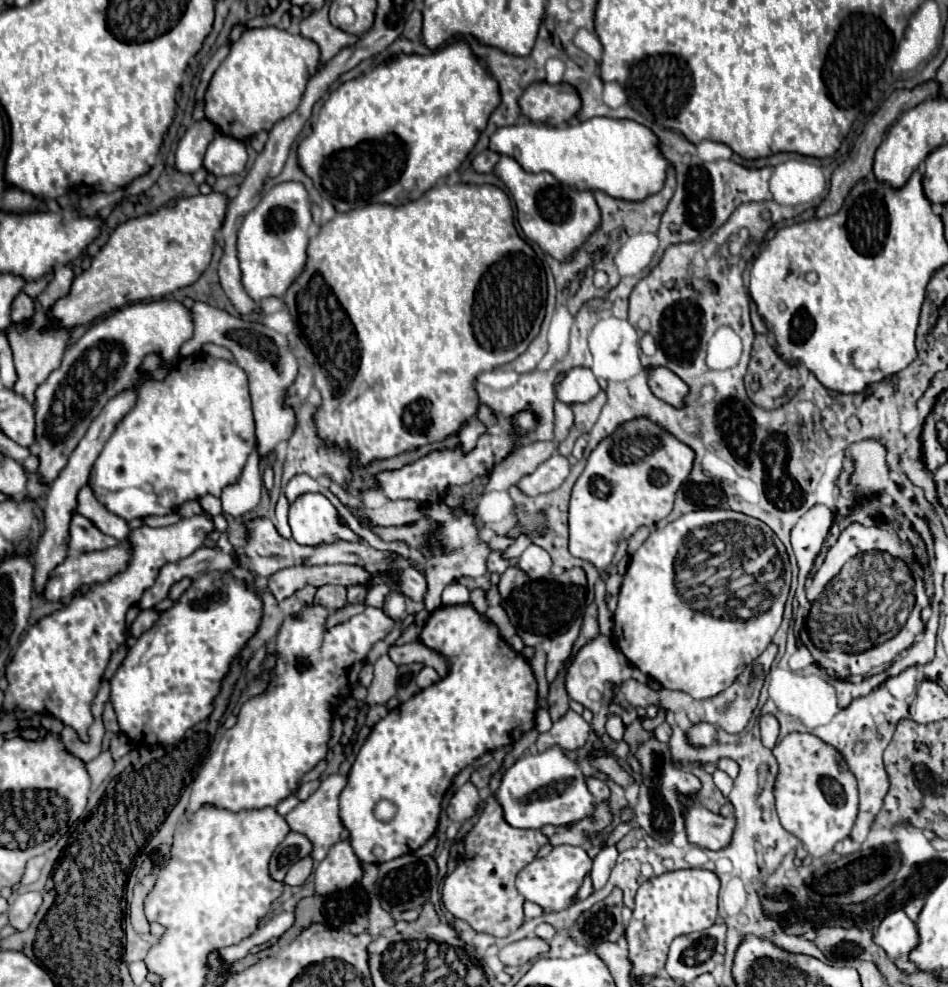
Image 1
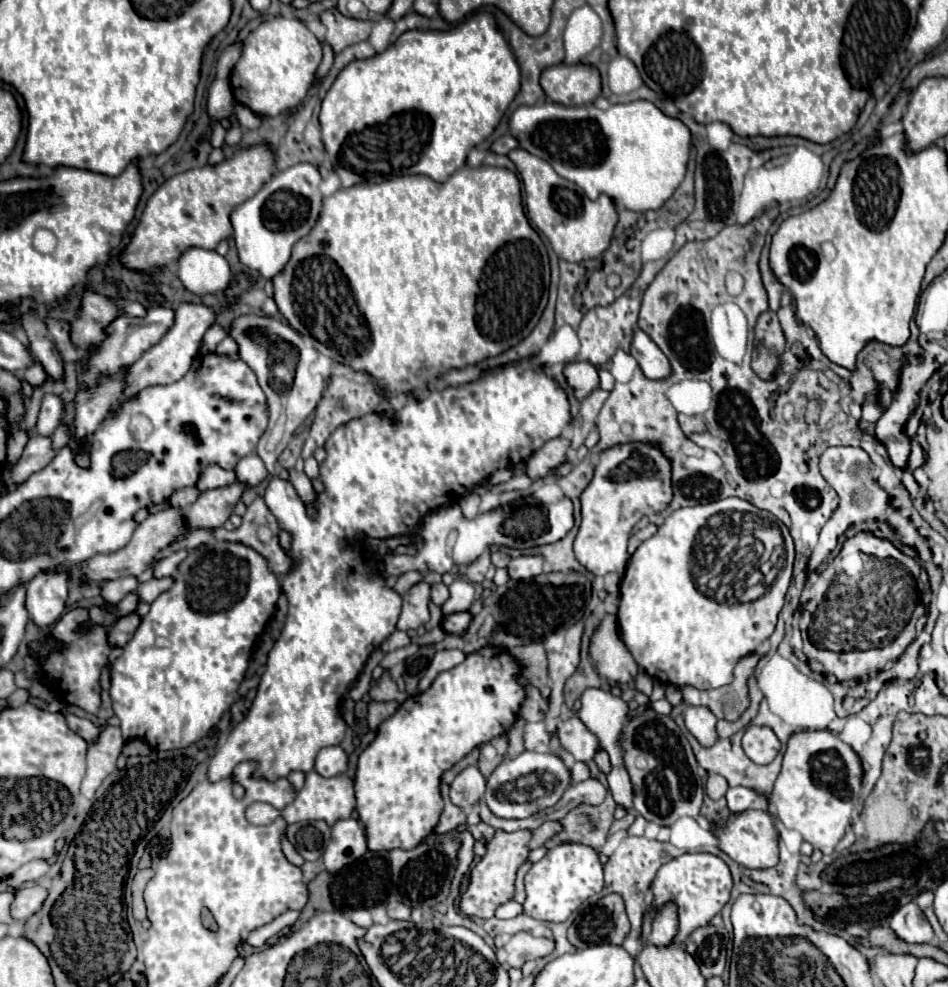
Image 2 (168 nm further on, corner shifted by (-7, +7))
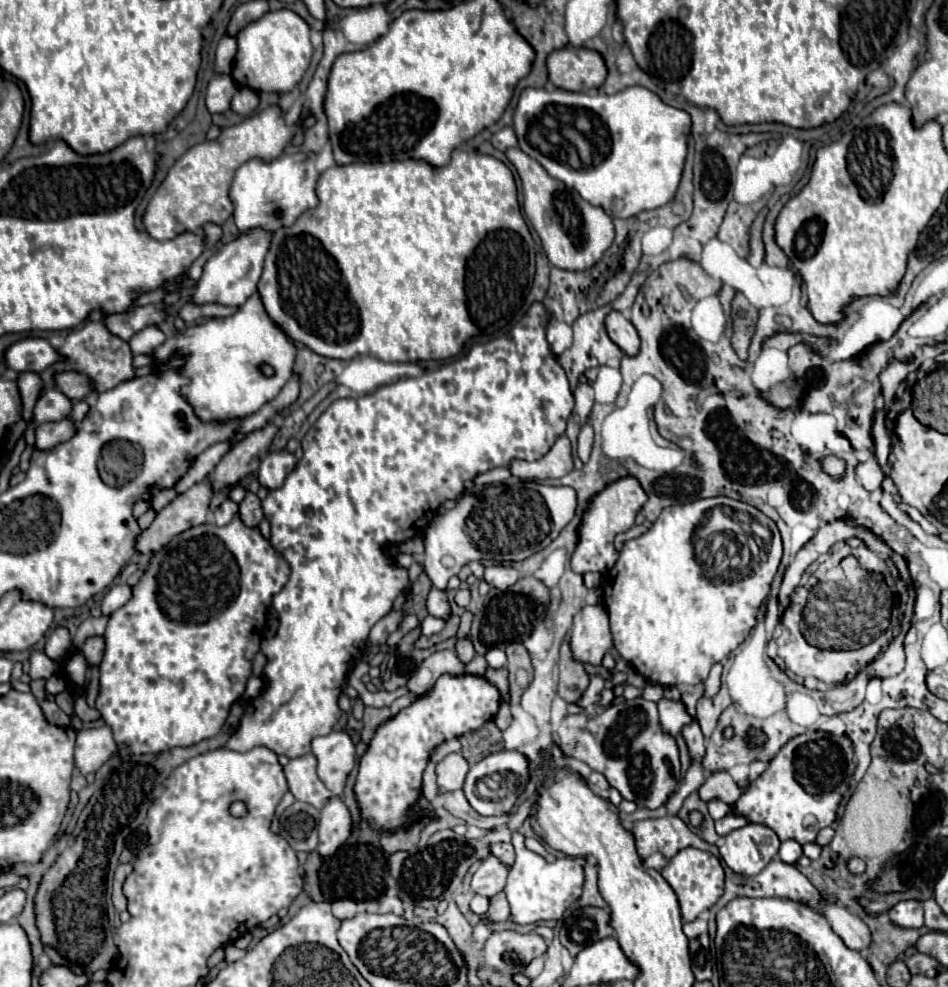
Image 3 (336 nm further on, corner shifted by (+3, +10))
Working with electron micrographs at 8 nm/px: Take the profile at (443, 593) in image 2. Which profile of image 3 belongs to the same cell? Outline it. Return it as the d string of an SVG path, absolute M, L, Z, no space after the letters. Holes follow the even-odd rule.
M432 586L430 594L428 594L428 600L426 600L426 606L428 606L428 612L432 616L438 616L438 618L446 618L450 614L450 606L448 606L448 598L446 598L446 592L438 590Z

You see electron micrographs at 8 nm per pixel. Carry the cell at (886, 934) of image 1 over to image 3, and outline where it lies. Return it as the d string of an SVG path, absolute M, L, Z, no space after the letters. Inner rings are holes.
M904 900L898 902L890 912L888 912L892 924L900 928L922 928L924 918L922 918L922 902L918 900Z

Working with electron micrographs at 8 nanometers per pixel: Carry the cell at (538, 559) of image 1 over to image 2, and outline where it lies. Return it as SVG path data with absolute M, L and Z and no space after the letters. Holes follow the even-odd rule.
M528 555L516 557L506 565L508 577L516 579L516 581L528 581L528 579L540 575L542 567L544 567L542 557L528 557Z

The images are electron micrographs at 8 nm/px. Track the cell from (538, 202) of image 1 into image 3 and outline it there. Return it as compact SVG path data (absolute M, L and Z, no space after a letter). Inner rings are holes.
M508 148L506 158L520 174L526 218L538 232L550 264L564 270L586 270L594 266L594 262L600 260L600 256L610 248L614 240L612 218L602 210L602 206L592 206L578 192L552 178L534 158L524 154L520 148Z

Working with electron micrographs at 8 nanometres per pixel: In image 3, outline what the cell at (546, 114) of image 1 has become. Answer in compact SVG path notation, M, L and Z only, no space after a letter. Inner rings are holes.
M562 48L546 58L548 80L560 90L594 92L606 78L606 66L598 52L588 48Z

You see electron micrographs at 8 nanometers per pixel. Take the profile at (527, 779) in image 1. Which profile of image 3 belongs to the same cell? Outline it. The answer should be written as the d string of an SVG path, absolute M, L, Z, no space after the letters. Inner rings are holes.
M502 750L486 756L482 762L470 768L464 782L464 794L478 814L500 816L504 812L512 812L516 798L524 794L528 782L530 782L530 760L522 752Z

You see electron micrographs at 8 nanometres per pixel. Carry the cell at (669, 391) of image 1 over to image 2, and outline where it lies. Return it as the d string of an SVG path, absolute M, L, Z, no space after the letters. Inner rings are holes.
M634 329L630 353L648 379L666 379L670 375L668 359L660 353L660 349L656 349L656 343L642 329Z

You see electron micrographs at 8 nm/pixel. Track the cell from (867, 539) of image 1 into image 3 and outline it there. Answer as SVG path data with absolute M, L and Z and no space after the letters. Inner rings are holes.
M791 608L788 609L782 614L782 622L780 622L782 624L782 634L776 638L776 644L778 644L778 656L784 660L786 670L792 672L798 678L814 676L814 678L818 678L822 682L828 682L828 684L844 682L844 678L848 674L856 674L862 666L870 664L890 644L890 640L894 638L892 632L882 632L882 636L878 640L870 642L868 646L862 646L860 650L820 650L816 646L806 644L802 632L800 632L802 612Z

